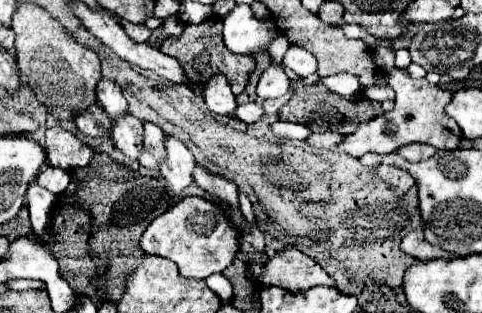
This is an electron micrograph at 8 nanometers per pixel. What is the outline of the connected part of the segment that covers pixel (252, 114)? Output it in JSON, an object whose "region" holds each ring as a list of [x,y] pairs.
{"region":[[[258,102],[238,106],[238,110],[236,110],[236,118],[242,120],[242,122],[246,122],[246,124],[258,122],[258,120],[262,120],[262,116],[264,116],[264,106],[258,104]]]}

